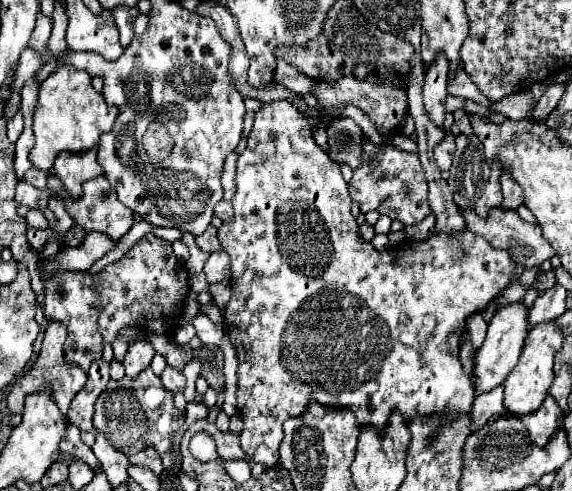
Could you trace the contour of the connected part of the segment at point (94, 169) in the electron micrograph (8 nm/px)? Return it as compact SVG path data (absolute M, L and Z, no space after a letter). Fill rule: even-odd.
M97 147L77 153L61 152L55 159L55 175L73 197L79 197L79 189L85 181L103 175L101 165L97 163Z

